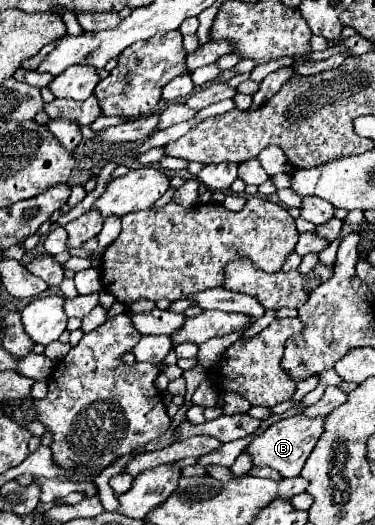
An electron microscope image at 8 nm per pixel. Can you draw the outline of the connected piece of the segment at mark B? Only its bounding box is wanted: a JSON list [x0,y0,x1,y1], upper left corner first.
[243,415,323,477]

